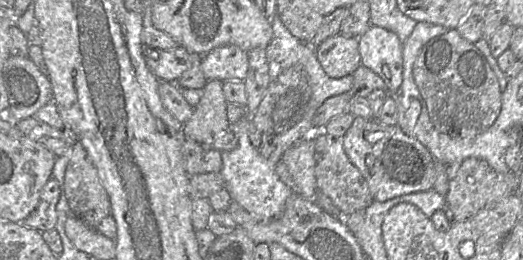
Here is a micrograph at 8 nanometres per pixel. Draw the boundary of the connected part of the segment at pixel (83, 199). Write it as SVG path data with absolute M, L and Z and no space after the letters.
M78 140L71 146L73 154L66 166L64 192L71 215L86 223L90 228L115 241L116 222L112 214L109 195L102 185L98 172L82 143Z

